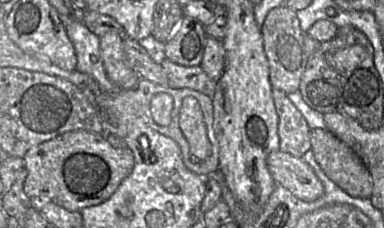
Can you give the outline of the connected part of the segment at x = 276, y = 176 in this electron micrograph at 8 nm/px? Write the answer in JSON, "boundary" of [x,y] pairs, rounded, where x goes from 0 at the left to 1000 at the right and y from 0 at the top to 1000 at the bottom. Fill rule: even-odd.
{"boundary":[[[714,662],[701,675],[695,724],[721,816],[740,820],[773,868],[815,886],[841,860],[841,803],[786,693]]]}

